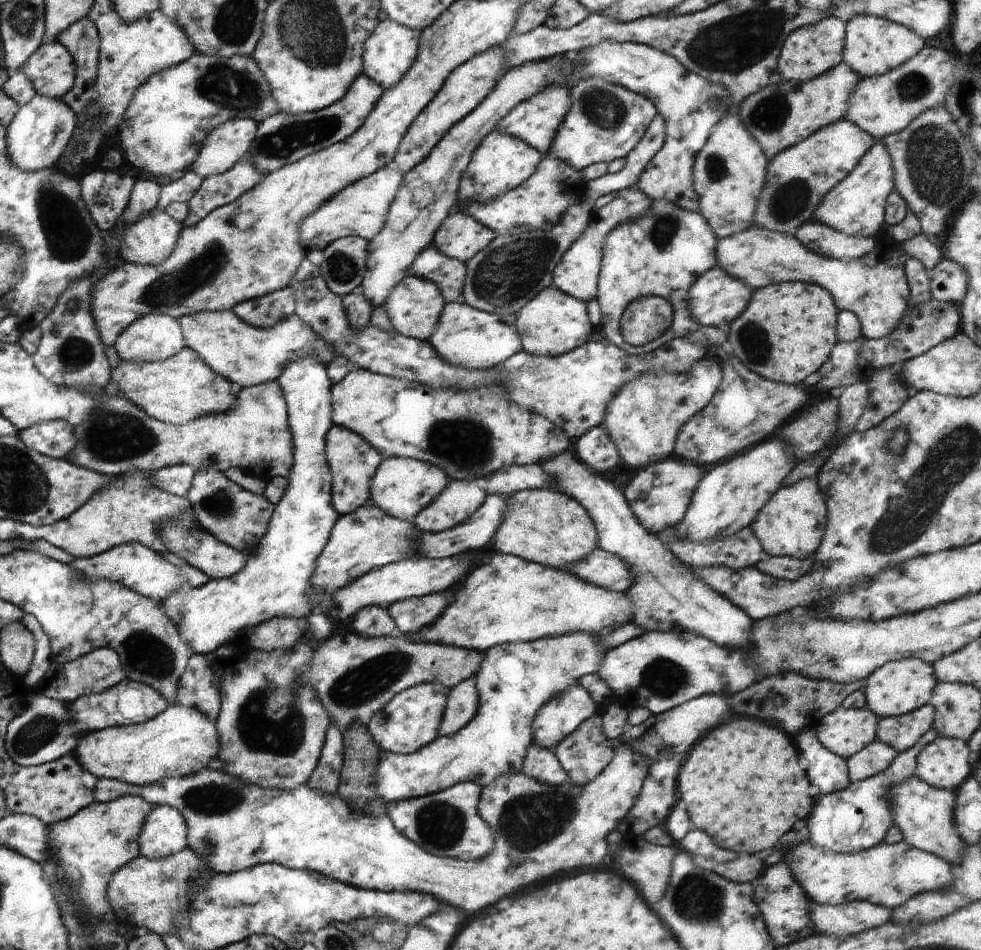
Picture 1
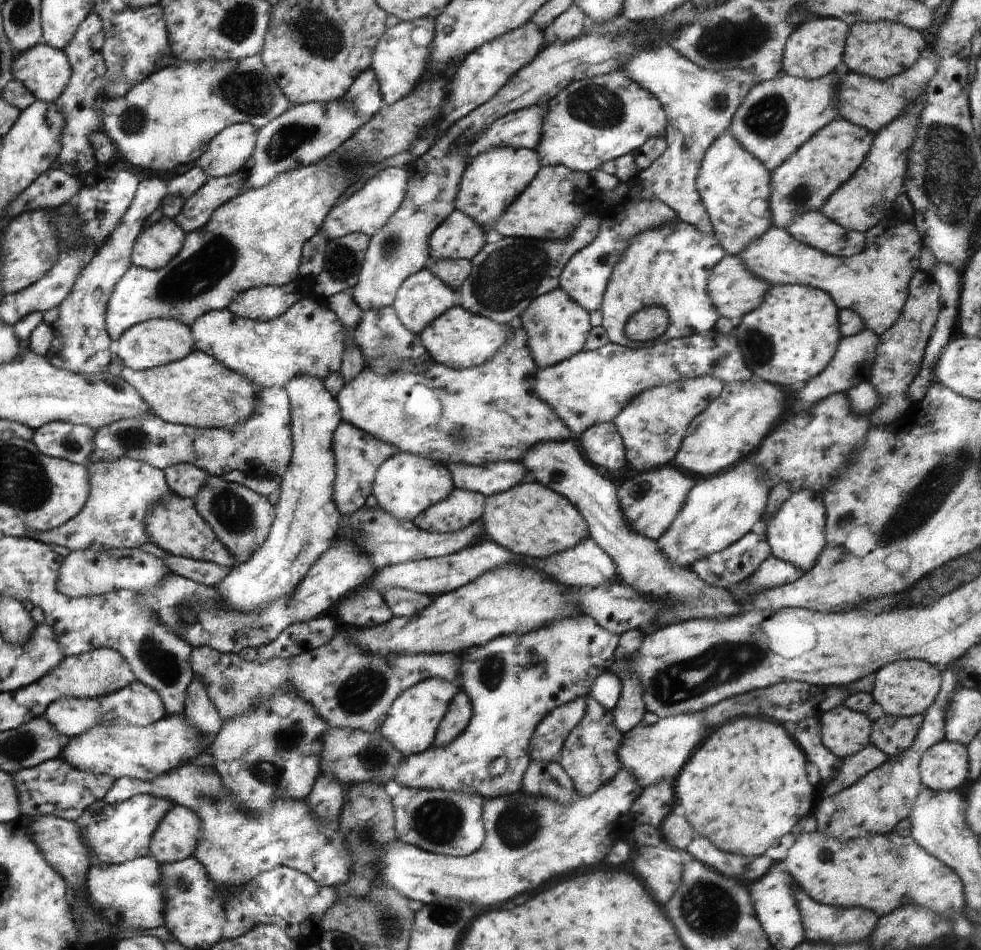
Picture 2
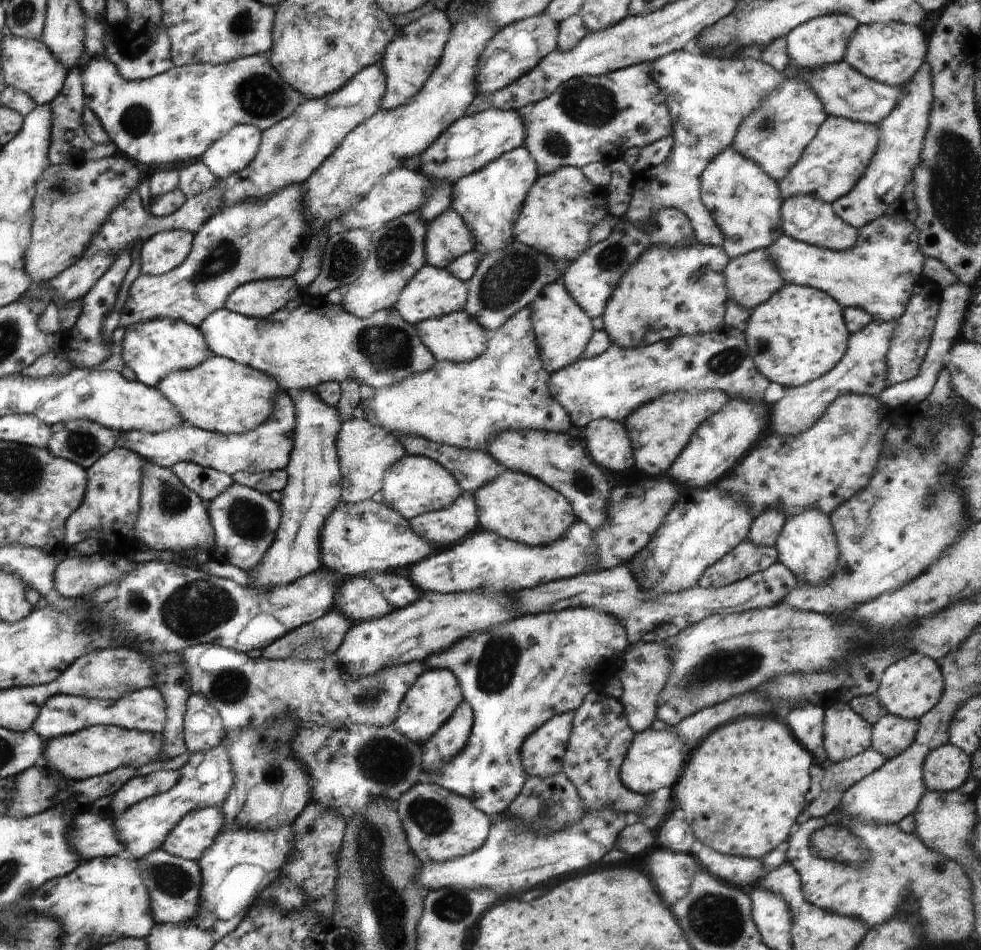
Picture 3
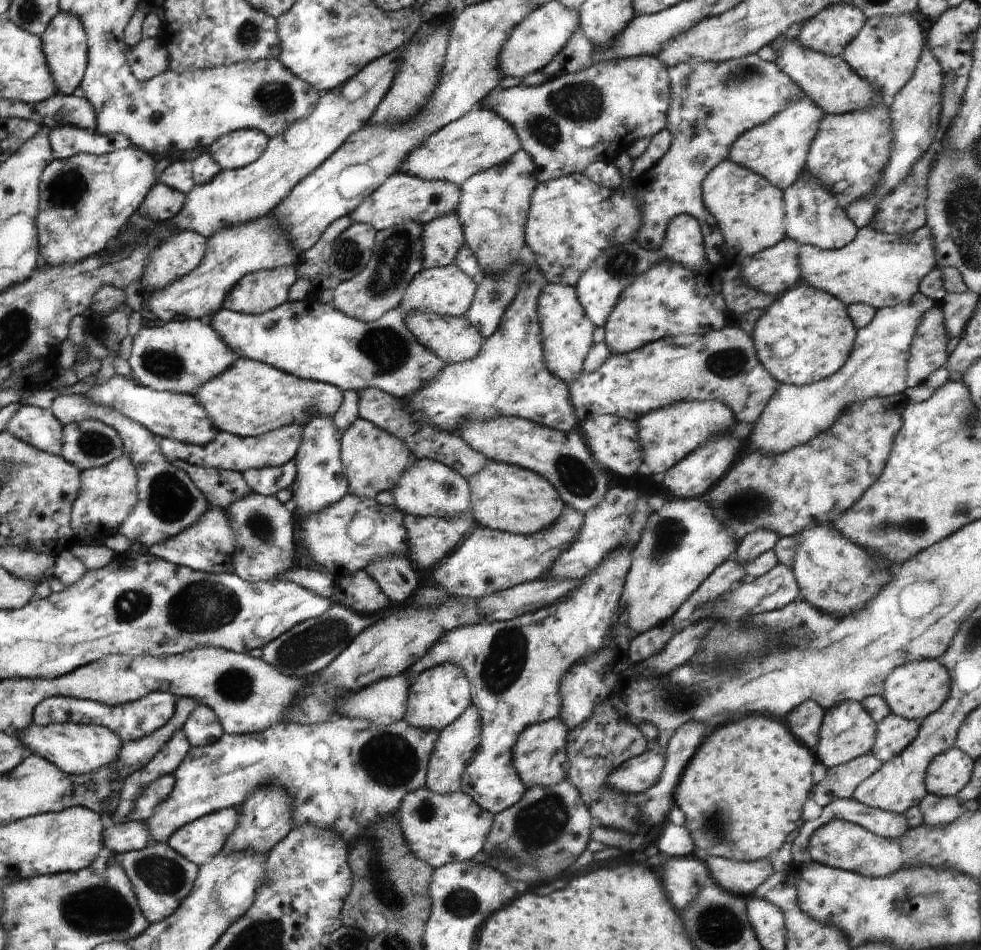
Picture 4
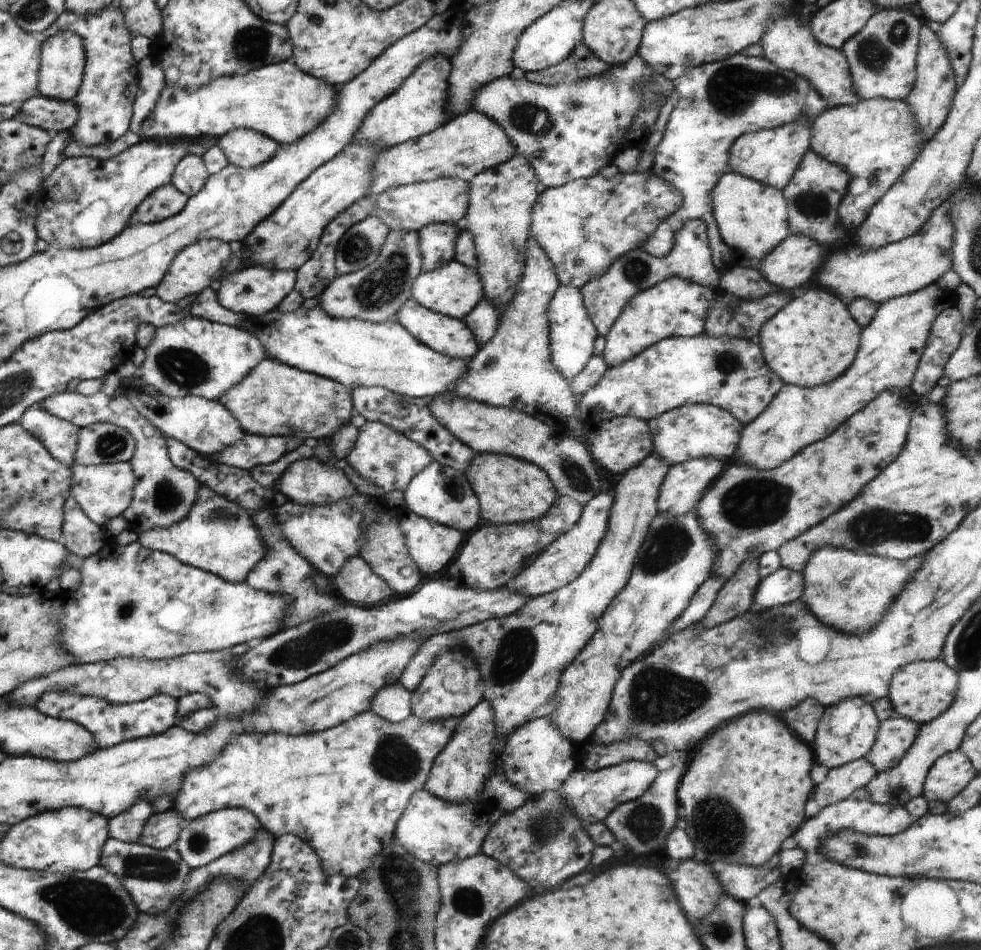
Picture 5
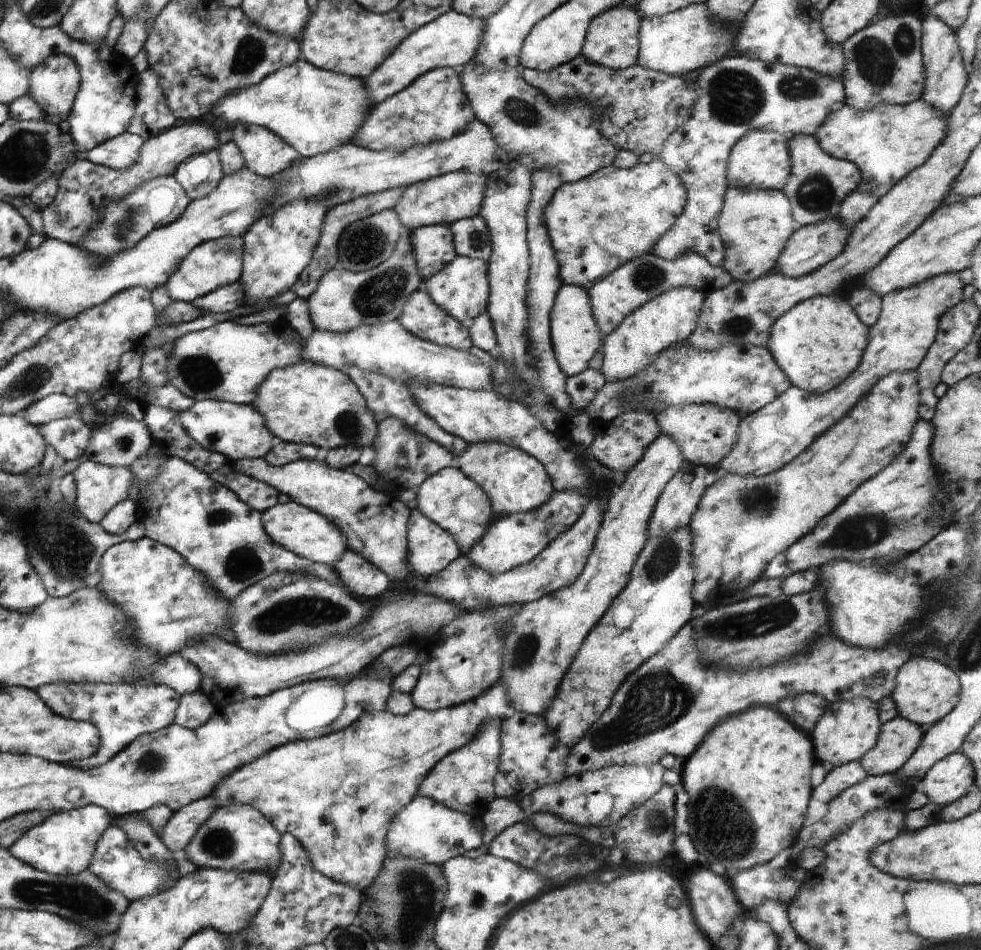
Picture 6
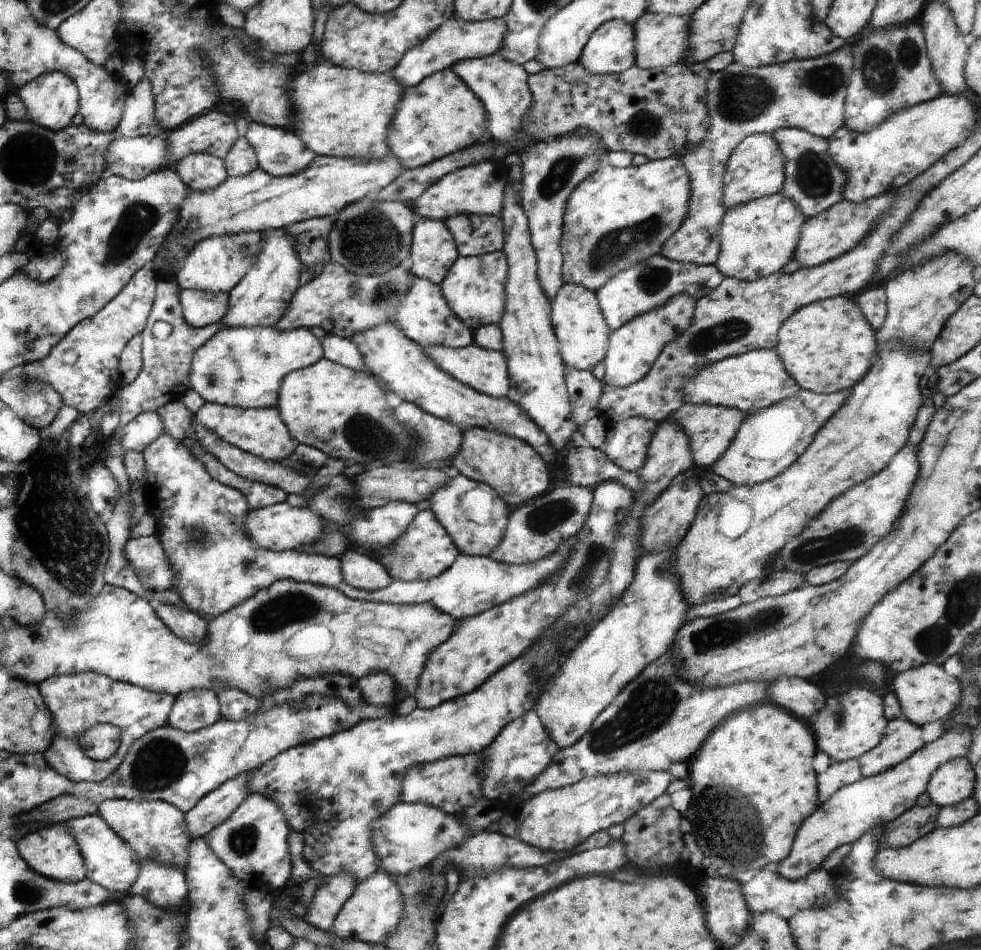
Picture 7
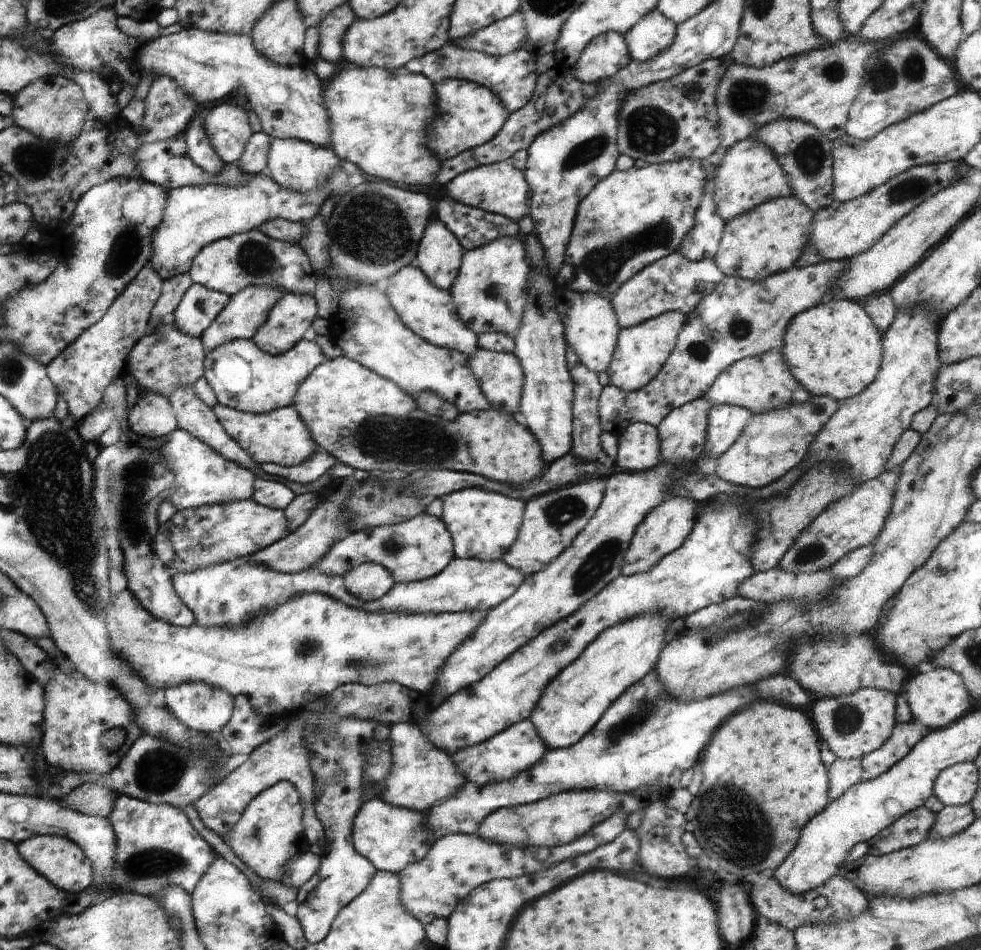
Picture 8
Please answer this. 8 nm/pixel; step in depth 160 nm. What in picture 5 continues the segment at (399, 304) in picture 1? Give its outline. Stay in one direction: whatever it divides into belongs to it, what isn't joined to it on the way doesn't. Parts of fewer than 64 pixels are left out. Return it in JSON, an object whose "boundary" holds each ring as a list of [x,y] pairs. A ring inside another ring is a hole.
{"boundary":[[[458,261],[446,263],[428,272],[422,271],[414,279],[411,291],[411,298],[427,309],[460,320],[464,320],[485,298],[482,281],[477,270],[464,266]]]}

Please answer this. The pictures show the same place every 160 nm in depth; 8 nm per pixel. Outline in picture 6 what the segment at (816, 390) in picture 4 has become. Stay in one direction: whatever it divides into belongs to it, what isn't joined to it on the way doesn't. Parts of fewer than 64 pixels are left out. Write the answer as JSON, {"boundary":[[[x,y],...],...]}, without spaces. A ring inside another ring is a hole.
{"boundary":[[[944,273],[886,293],[882,296],[880,316],[876,324],[869,327],[868,346],[856,370],[838,386],[823,393],[811,393],[791,384],[765,409],[745,416],[739,422],[736,444],[719,462],[720,466],[729,474],[760,477],[794,460],[818,436],[846,416],[880,379],[891,372],[918,368],[934,342],[941,316],[963,300],[963,288],[957,274]]]}

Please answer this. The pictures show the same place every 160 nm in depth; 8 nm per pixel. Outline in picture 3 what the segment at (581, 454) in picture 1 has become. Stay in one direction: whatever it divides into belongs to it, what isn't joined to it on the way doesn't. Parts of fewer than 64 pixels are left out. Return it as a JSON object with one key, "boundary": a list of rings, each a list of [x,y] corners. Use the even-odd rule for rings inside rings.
{"boundary":[[[596,419],[585,427],[588,455],[598,466],[614,472],[624,472],[634,466],[631,440],[624,423]]]}

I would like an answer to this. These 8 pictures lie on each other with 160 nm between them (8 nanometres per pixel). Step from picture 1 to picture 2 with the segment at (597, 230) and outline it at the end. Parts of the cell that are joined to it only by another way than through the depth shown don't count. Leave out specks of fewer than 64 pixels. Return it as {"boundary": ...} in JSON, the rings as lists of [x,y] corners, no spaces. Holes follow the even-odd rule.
{"boundary":[[[627,199],[624,203],[614,206],[612,216],[599,224],[596,238],[566,263],[559,276],[559,288],[589,313],[600,309],[614,267],[621,261],[631,240],[641,232],[667,225],[676,219],[677,214],[660,200]]]}

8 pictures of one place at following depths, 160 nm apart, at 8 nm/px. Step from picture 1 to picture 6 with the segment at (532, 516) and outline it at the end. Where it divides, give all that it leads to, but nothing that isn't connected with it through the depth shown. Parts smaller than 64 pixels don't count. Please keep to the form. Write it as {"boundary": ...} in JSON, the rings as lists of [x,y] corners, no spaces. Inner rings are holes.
{"boundary":[[[496,441],[469,444],[456,466],[488,495],[493,512],[500,516],[526,512],[544,504],[554,492],[544,465],[519,447]]]}

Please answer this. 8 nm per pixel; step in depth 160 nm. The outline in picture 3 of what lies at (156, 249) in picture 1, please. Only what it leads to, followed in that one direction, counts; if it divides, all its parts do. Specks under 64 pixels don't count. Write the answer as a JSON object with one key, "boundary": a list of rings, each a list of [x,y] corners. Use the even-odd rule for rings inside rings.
{"boundary":[[[183,230],[156,233],[146,239],[141,250],[144,275],[166,275],[179,267],[192,252],[194,234]]]}

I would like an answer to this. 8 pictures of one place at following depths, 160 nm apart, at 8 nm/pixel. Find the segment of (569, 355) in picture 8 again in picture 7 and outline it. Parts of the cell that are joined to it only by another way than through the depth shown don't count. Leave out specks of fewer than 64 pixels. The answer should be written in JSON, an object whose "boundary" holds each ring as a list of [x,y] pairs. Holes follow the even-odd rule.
{"boundary":[[[565,368],[566,390],[572,408],[572,422],[576,431],[586,424],[588,418],[598,417],[598,406],[604,382],[600,382],[592,371]]]}

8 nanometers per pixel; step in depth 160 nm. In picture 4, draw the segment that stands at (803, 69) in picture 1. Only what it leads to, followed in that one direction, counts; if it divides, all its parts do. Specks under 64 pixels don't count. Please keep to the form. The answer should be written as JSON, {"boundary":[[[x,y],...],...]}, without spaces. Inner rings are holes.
{"boundary":[[[834,3],[810,17],[797,39],[805,47],[841,57],[844,48],[862,30],[867,19],[855,6]]]}

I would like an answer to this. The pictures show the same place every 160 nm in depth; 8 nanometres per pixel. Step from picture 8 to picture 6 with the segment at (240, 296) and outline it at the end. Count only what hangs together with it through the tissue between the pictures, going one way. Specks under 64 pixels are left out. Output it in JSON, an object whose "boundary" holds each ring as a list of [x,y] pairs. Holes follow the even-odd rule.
{"boundary":[[[304,199],[293,200],[277,209],[274,215],[256,219],[254,226],[243,236],[245,252],[243,272],[239,284],[248,305],[276,307],[270,305],[272,298],[292,290],[300,273],[310,264],[320,236],[324,215],[329,211],[322,203]]]}

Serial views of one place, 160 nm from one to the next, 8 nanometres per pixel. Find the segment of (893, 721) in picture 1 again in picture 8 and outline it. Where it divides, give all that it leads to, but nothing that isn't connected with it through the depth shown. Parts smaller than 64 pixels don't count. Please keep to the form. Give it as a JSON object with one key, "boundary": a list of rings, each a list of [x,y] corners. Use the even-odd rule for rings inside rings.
{"boundary":[[[897,722],[890,738],[880,748],[861,758],[862,780],[878,778],[892,768],[923,739],[925,732],[924,728],[913,722]]]}

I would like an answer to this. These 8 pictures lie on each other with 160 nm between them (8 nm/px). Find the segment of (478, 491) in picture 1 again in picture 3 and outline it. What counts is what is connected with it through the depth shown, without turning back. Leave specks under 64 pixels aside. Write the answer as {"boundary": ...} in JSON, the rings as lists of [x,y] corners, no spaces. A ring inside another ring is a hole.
{"boundary":[[[463,492],[450,507],[415,516],[409,520],[409,526],[438,551],[469,536],[476,530],[478,522],[474,497]]]}

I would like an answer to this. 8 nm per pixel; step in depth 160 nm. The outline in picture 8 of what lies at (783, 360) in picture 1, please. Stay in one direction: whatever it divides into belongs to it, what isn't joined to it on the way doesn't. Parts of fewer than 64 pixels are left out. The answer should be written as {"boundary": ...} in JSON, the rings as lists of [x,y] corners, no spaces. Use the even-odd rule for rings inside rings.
{"boundary":[[[828,297],[791,320],[786,328],[784,344],[780,352],[784,355],[792,376],[812,396],[828,395],[840,401],[859,395],[869,384],[874,382],[883,359],[881,340],[882,333],[856,301]]]}

